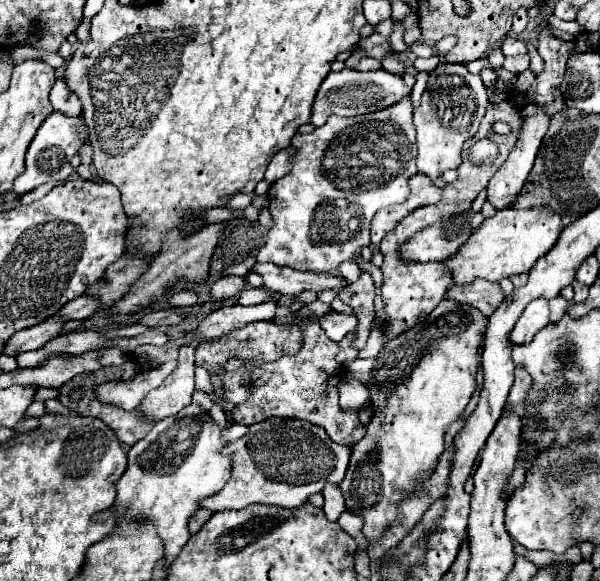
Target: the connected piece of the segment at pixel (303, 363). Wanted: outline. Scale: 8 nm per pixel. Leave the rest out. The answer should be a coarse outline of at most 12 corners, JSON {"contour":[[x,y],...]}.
{"contour":[[329,305],[299,311],[303,349],[251,369],[231,415],[253,425],[299,417],[331,441],[365,435],[339,407],[339,345],[319,327]]}

